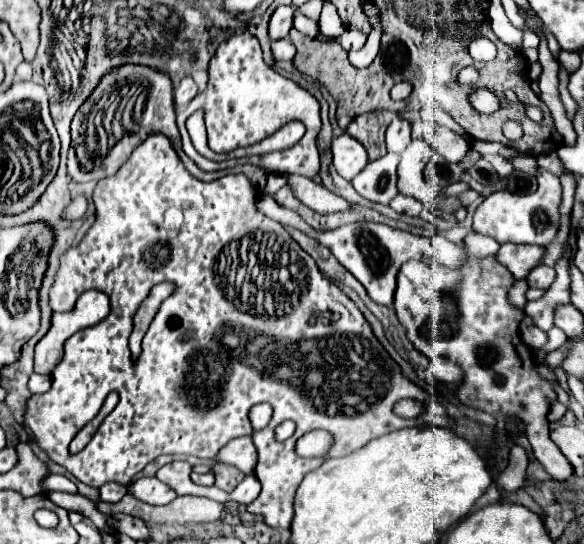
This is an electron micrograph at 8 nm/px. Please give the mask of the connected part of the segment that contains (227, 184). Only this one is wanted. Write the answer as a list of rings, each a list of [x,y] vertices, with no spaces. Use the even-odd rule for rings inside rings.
[[[152,134],[152,136],[148,136],[148,138],[132,152],[132,156],[128,158],[128,162],[126,162],[114,176],[102,178],[102,180],[96,184],[94,194],[92,194],[92,200],[94,200],[94,206],[96,206],[96,222],[92,224],[92,228],[86,232],[86,236],[82,238],[82,242],[80,242],[78,246],[68,248],[68,250],[60,256],[60,266],[58,266],[58,272],[56,272],[54,282],[52,282],[52,288],[50,288],[50,308],[56,310],[56,312],[68,312],[68,310],[74,308],[74,304],[76,304],[76,300],[78,300],[78,296],[80,296],[82,292],[86,292],[86,290],[90,290],[90,288],[96,288],[96,290],[102,290],[104,294],[110,296],[110,306],[112,306],[112,310],[110,310],[110,314],[108,314],[106,320],[102,320],[102,322],[96,324],[96,326],[78,330],[76,334],[72,334],[72,336],[64,342],[64,356],[62,356],[62,360],[58,362],[58,366],[52,370],[52,386],[50,386],[50,390],[44,392],[44,394],[32,394],[32,396],[28,398],[28,402],[26,402],[26,412],[24,412],[24,426],[32,430],[32,434],[34,434],[36,442],[38,442],[40,450],[44,450],[44,452],[48,454],[48,458],[52,458],[52,462],[64,466],[64,468],[66,468],[70,474],[74,474],[80,482],[84,482],[84,484],[88,484],[88,486],[94,486],[94,488],[100,488],[100,486],[106,484],[106,482],[118,482],[118,484],[124,484],[124,486],[126,486],[148,462],[156,460],[160,454],[186,454],[186,456],[196,456],[196,458],[214,460],[216,454],[218,454],[230,440],[234,440],[234,438],[238,438],[238,436],[250,436],[250,438],[254,440],[254,446],[256,446],[258,458],[260,458],[260,460],[258,460],[258,466],[256,466],[256,476],[258,476],[258,480],[262,482],[262,492],[260,492],[260,496],[248,506],[248,510],[250,510],[252,514],[262,514],[262,516],[264,516],[264,522],[266,522],[268,526],[274,526],[274,528],[290,528],[292,514],[294,514],[294,496],[296,496],[296,490],[298,490],[302,478],[304,478],[308,472],[320,468],[320,464],[323,463],[322,458],[314,458],[314,460],[312,460],[312,458],[298,456],[296,450],[294,450],[296,438],[300,438],[304,432],[310,432],[310,430],[316,430],[316,428],[330,430],[330,432],[334,434],[334,438],[336,438],[336,442],[334,442],[334,446],[332,446],[332,450],[330,450],[330,456],[348,456],[348,454],[352,454],[354,450],[360,450],[362,446],[366,446],[372,438],[380,438],[380,436],[384,436],[384,434],[390,434],[390,432],[394,432],[394,430],[408,428],[408,426],[424,426],[424,418],[404,420],[404,418],[398,418],[398,416],[392,412],[392,404],[398,402],[398,400],[402,400],[402,398],[406,398],[406,396],[418,396],[418,398],[422,400],[422,388],[420,388],[418,384],[410,382],[410,380],[402,374],[400,366],[390,358],[390,354],[384,350],[384,346],[378,342],[378,338],[374,336],[372,330],[340,330],[340,324],[338,324],[338,338],[348,338],[348,348],[346,348],[344,354],[342,354],[342,356],[344,356],[344,366],[338,366],[332,376],[324,376],[322,398],[326,398],[326,408],[324,408],[322,412],[320,412],[320,406],[316,406],[316,404],[306,396],[304,388],[300,388],[302,384],[296,386],[296,384],[284,382],[286,378],[290,380],[290,376],[298,378],[298,368],[300,368],[302,374],[306,374],[306,372],[304,372],[306,368],[304,368],[304,366],[296,366],[296,364],[282,364],[282,358],[280,358],[280,340],[296,340],[296,338],[302,338],[302,330],[300,330],[300,328],[306,326],[308,320],[312,320],[318,312],[336,312],[336,314],[340,314],[340,322],[346,324],[344,328],[350,328],[350,324],[356,322],[356,320],[360,320],[360,316],[364,316],[364,314],[360,312],[360,308],[358,308],[336,284],[332,284],[332,282],[318,270],[316,262],[296,244],[296,240],[294,240],[278,222],[274,222],[274,220],[270,220],[268,216],[258,214],[258,210],[254,210],[254,198],[256,198],[256,188],[254,188],[254,186],[248,182],[248,178],[242,176],[242,174],[222,176],[222,178],[218,178],[218,180],[214,180],[214,182],[202,182],[202,180],[196,180],[194,176],[190,176],[190,172],[184,168],[182,160],[178,158],[176,150],[172,148],[170,140],[168,140],[166,136],[162,136],[162,134]],[[144,144],[150,144],[150,152],[142,152],[142,146],[144,146]],[[160,282],[172,282],[176,288],[174,288],[172,296],[164,300],[164,304],[160,306],[158,314],[154,316],[154,320],[152,320],[152,324],[150,324],[150,328],[148,328],[148,332],[146,332],[146,336],[144,336],[144,340],[142,340],[140,358],[132,360],[132,354],[130,354],[130,348],[128,348],[128,336],[130,336],[130,332],[132,332],[132,316],[134,316],[134,312],[138,310],[138,306],[142,304],[142,300],[146,298],[146,294],[152,290],[152,286],[156,286],[156,284],[160,284]],[[260,330],[266,332],[266,336],[270,336],[270,338],[280,338],[280,340],[268,340],[268,338],[262,338],[262,336],[258,338],[258,332],[260,332]],[[260,358],[262,358],[262,360],[278,360],[276,366],[274,366],[276,372],[272,372],[272,376],[282,378],[282,380],[264,376],[262,370],[258,368],[258,364],[254,364],[254,362],[260,362]],[[112,390],[116,390],[116,392],[120,394],[118,406],[116,406],[116,408],[106,416],[106,420],[100,424],[98,432],[94,434],[94,440],[90,440],[88,446],[86,446],[82,452],[78,452],[78,454],[72,456],[72,454],[68,452],[70,440],[76,436],[76,432],[78,432],[82,426],[86,426],[86,424],[98,414],[98,410],[100,410],[104,398],[106,398],[108,392],[112,392]],[[258,402],[270,402],[272,408],[274,408],[274,414],[272,414],[272,420],[270,420],[268,428],[256,432],[256,430],[250,426],[248,410],[250,410],[254,404],[258,404]],[[282,420],[292,420],[292,422],[296,422],[296,432],[292,434],[292,438],[288,438],[288,440],[284,440],[284,442],[278,442],[274,430],[276,430],[276,426],[278,426]]]

